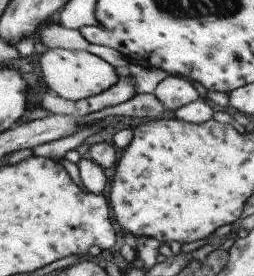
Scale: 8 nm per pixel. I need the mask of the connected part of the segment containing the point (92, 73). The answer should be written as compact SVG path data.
M47 49L39 56L38 68L46 90L52 91L65 101L80 101L115 86L117 74L111 65L87 51Z

